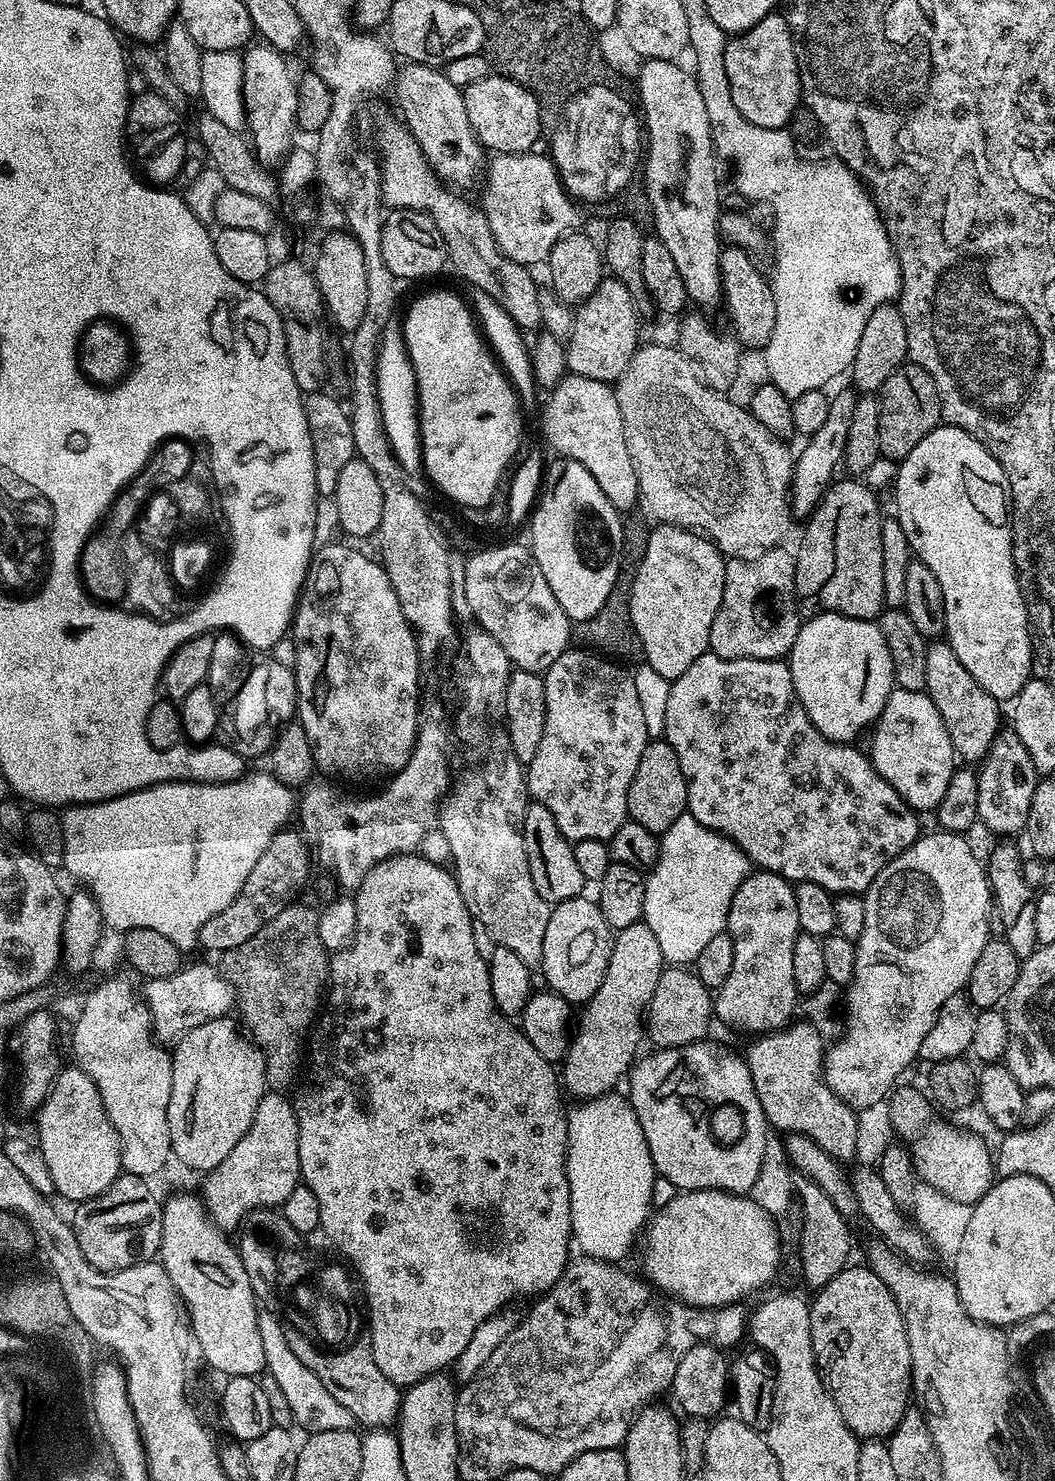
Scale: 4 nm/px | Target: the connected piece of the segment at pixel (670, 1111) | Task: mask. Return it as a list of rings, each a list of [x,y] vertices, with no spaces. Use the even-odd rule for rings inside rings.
[[[711,1039],[696,1040],[692,1044],[683,1044],[677,1048],[662,1048],[652,1050],[649,1056],[641,1055],[633,1063],[627,1077],[628,1092],[626,1099],[632,1105],[634,1114],[638,1114],[638,1122],[642,1122],[642,1134],[646,1134],[646,1146],[650,1146],[650,1158],[654,1162],[657,1173],[668,1180],[678,1190],[697,1192],[707,1188],[716,1188],[719,1192],[735,1192],[737,1194],[751,1193],[755,1179],[762,1170],[764,1151],[770,1139],[768,1116],[762,1110],[762,1102],[758,1102],[758,1090],[754,1090],[754,1078],[750,1078],[747,1059],[743,1055],[735,1056],[728,1048],[720,1044],[711,1044]]]

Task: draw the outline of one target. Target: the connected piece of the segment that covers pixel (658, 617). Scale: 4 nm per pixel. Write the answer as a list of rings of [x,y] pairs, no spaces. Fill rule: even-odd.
[[[657,523],[649,531],[648,545],[639,568],[636,569],[630,602],[630,614],[644,647],[643,659],[667,680],[674,681],[688,669],[690,662],[709,651],[710,626],[718,614],[724,593],[726,557],[712,541],[698,532],[689,532],[673,524]]]

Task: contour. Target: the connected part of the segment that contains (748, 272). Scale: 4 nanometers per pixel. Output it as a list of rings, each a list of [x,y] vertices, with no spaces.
[[[728,246],[720,254],[720,286],[723,303],[725,305],[728,303],[728,312],[732,315],[731,331],[736,339],[745,349],[767,348],[770,334],[774,334],[776,307],[772,285],[766,279],[765,273],[754,268],[750,258],[742,249]]]

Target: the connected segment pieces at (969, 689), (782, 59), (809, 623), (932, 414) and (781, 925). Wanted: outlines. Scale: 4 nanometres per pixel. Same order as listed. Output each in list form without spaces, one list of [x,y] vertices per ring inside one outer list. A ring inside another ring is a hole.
[[[946,642],[929,643],[926,650],[926,686],[924,691],[938,706],[938,714],[942,714],[942,722],[946,726],[946,734],[950,734],[952,749],[964,762],[980,762],[987,756],[994,738],[1000,732],[1001,701],[995,700],[958,662],[958,654]],[[976,760],[976,761],[972,761]]]
[[[767,16],[750,30],[733,35],[724,51],[724,61],[726,78],[730,78],[730,98],[734,98],[738,114],[754,122],[754,126],[787,129],[796,107],[801,107],[802,93],[796,44],[785,16]]]
[[[821,611],[813,620],[805,619],[786,663],[792,672],[796,696],[802,702],[810,722],[827,738],[837,744],[855,741],[855,736],[863,728],[871,729],[880,719],[886,706],[886,698],[892,693],[892,663],[886,638],[882,638],[879,623],[870,620],[855,620],[849,616],[839,616],[837,612]]]
[[[905,362],[901,364],[890,378],[880,387],[878,393],[880,413],[878,414],[878,446],[881,457],[899,462],[926,438],[941,423],[940,395],[938,386],[934,386],[934,378],[926,374],[924,368],[917,364]]]
[[[756,870],[749,874],[738,886],[730,902],[726,931],[734,938],[734,966],[726,982],[714,996],[714,1016],[717,1021],[729,1024],[732,1028],[741,1028],[751,1034],[779,1032],[793,1023],[796,1012],[796,983],[794,982],[794,942],[801,935],[798,922],[798,906],[794,902],[795,887],[784,877]]]

